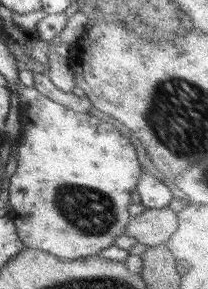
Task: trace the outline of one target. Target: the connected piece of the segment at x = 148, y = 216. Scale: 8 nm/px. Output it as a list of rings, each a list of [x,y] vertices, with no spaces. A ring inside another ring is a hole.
[[[147,208],[143,213],[129,219],[126,234],[150,248],[165,244],[178,224],[179,217],[170,208]]]

